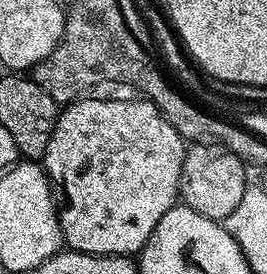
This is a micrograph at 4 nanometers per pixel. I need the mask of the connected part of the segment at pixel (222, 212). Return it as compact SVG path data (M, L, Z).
M192 144L183 154L183 170L179 180L182 204L209 219L223 223L236 210L237 203L241 202L241 197L248 189L246 172L248 170L237 155L227 152L218 144Z

